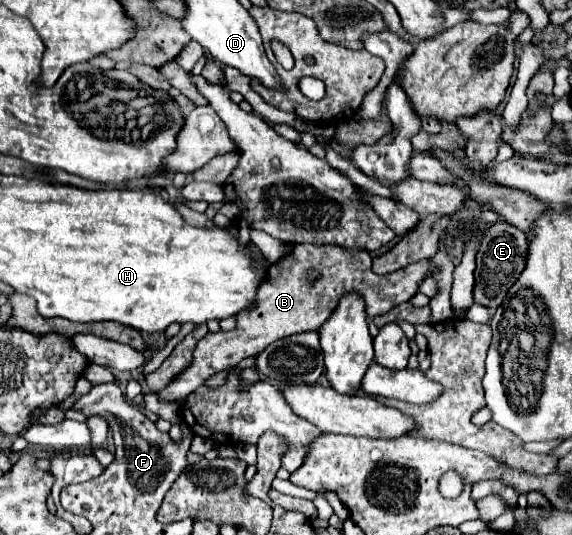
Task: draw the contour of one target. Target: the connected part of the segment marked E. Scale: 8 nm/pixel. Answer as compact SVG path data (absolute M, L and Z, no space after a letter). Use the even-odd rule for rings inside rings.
M497 222L491 224L489 230L485 232L479 252L477 252L477 268L475 268L475 302L489 306L489 308L497 308L501 306L503 298L507 296L509 288L517 282L519 274L525 268L525 258L527 258L527 238L525 234L507 224L507 222Z

